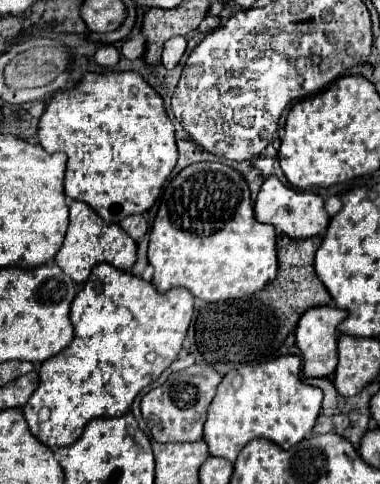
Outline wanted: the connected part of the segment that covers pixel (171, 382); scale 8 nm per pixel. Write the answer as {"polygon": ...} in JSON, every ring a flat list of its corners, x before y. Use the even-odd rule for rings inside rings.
{"polygon":[[193,364,187,370,171,374,169,380,153,390,149,390,141,400,141,414,157,442,197,442,203,438,203,424,207,416,207,408,215,396,215,390,221,382,221,374,209,364]]}

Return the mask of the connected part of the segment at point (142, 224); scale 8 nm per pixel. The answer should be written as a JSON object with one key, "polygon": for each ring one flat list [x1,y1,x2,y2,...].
{"polygon":[[127,216,127,218,123,218,121,222,119,222,119,226,133,238,133,240,139,240,139,238,143,238,145,236,145,232,147,232,147,220,143,218,143,216]]}

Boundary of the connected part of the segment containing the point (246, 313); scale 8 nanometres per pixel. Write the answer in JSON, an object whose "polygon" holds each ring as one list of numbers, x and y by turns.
{"polygon":[[285,234,277,236,279,270,277,278,267,284,261,292,255,292,241,300,217,302,199,308,195,322,197,348,209,364,215,362,265,362,275,354,283,340,295,330,301,314,313,306,333,304,331,294,317,278,313,268,315,250,321,246,321,236,293,240]]}

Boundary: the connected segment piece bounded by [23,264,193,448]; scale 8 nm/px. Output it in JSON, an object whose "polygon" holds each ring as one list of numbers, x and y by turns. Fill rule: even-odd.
{"polygon":[[97,264,83,290,71,304,71,322,75,326,73,342,57,356,45,360,39,370,39,386,25,404,25,420,29,430,45,446,71,446,79,440,85,426,93,418,125,414,135,396,151,386,165,368,169,368,181,352,187,328,193,316,193,294,185,288,173,288,159,294,155,286,135,274,121,272,109,264]]}

